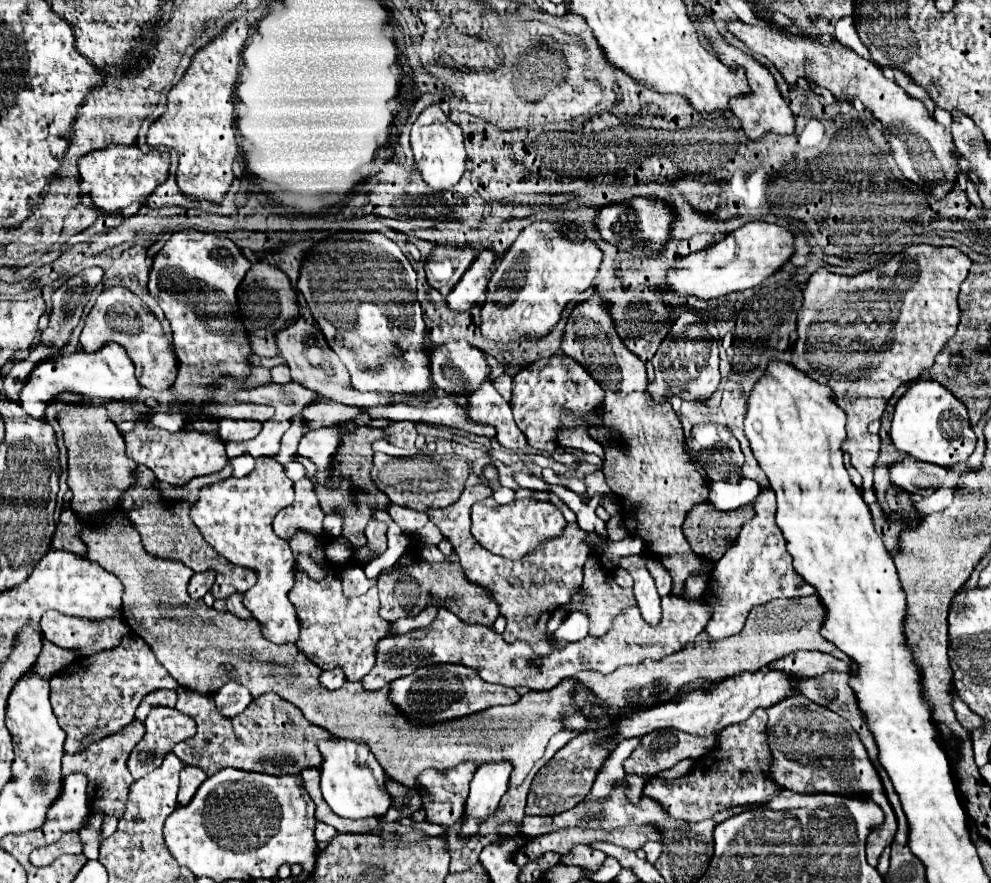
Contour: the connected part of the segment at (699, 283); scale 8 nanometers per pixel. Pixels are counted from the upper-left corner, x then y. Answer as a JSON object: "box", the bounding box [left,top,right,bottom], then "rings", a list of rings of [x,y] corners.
{"box":[666,220,794,300],"rings":[[[754,220],[728,234],[724,240],[706,250],[684,256],[668,272],[666,288],[680,294],[694,294],[702,300],[712,300],[728,292],[760,286],[768,276],[776,274],[794,254],[794,232],[778,224]]]}

